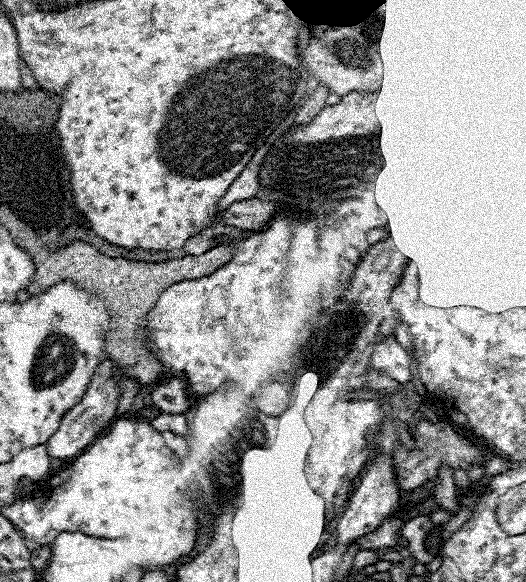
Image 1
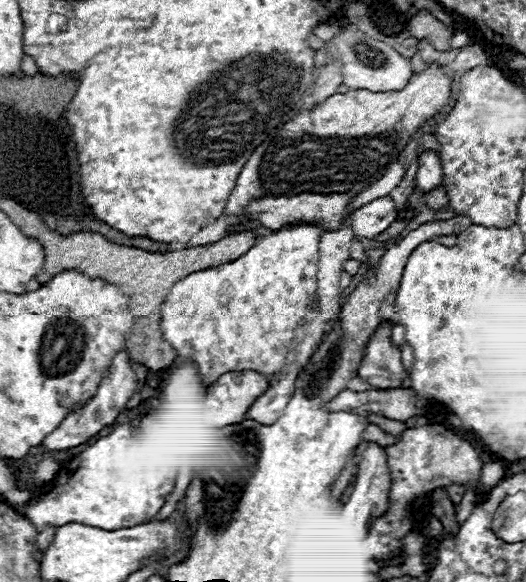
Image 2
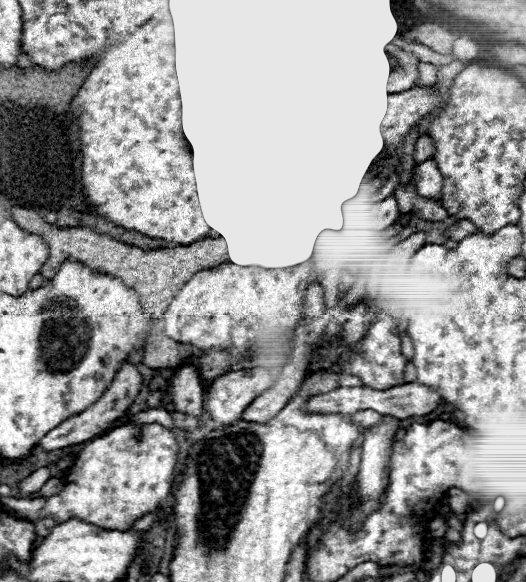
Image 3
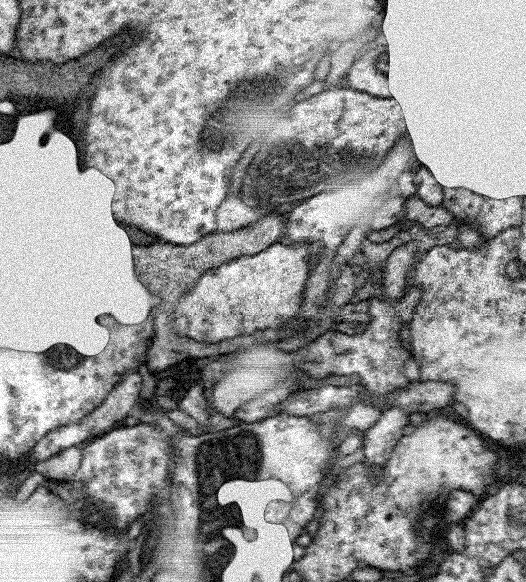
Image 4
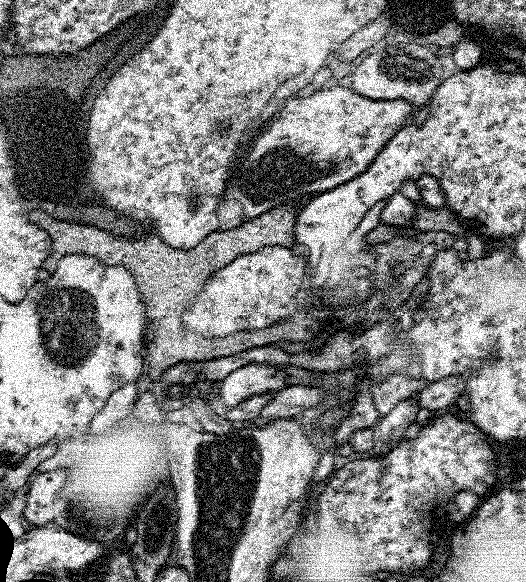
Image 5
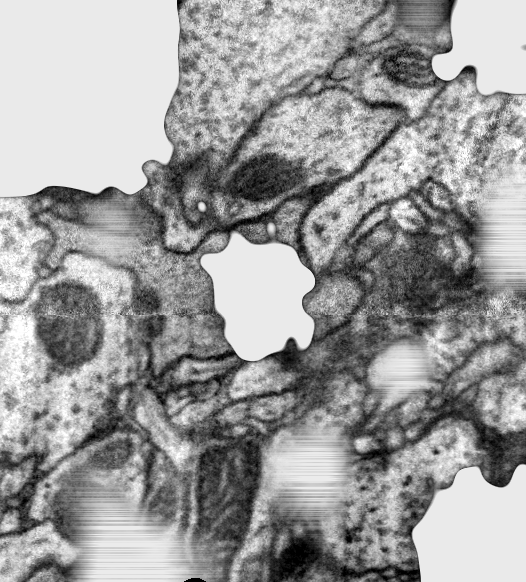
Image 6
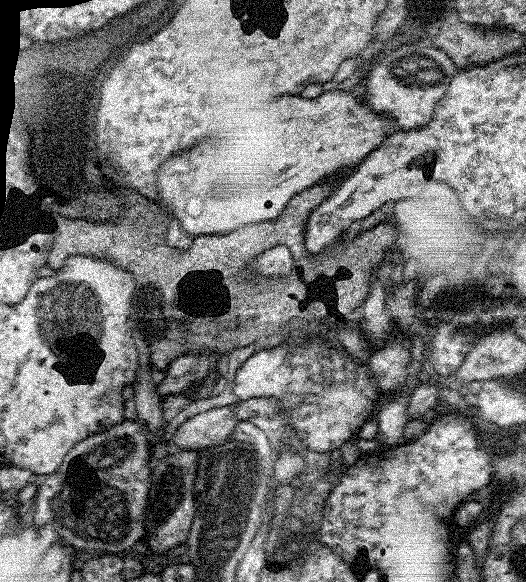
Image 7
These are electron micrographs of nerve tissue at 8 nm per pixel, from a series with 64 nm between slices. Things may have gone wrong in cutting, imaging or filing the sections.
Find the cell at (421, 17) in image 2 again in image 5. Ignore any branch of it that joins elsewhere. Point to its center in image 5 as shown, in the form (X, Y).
(451, 34)

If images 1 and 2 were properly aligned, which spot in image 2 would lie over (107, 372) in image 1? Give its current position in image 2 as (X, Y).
(113, 364)

